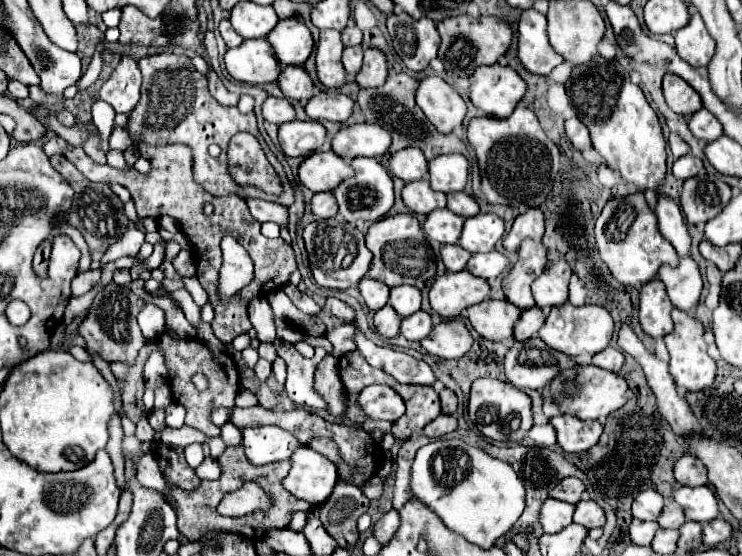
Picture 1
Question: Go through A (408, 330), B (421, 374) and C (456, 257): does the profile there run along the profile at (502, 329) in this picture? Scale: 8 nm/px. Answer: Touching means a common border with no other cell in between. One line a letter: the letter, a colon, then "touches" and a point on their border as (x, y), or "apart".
A: apart
B: apart
C: apart

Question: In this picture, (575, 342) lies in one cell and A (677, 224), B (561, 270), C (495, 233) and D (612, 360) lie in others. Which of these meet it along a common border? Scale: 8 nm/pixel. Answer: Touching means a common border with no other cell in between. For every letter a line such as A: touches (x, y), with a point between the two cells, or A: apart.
A: apart
B: touches (559, 305)
C: apart
D: touches (601, 350)

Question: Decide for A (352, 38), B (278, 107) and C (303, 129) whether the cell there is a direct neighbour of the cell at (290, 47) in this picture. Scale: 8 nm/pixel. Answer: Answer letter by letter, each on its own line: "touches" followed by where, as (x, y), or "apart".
A: apart
B: apart
C: apart

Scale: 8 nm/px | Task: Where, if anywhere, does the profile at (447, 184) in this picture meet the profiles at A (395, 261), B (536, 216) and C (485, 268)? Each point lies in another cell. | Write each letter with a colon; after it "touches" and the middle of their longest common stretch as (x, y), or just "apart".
A: apart
B: apart
C: apart

